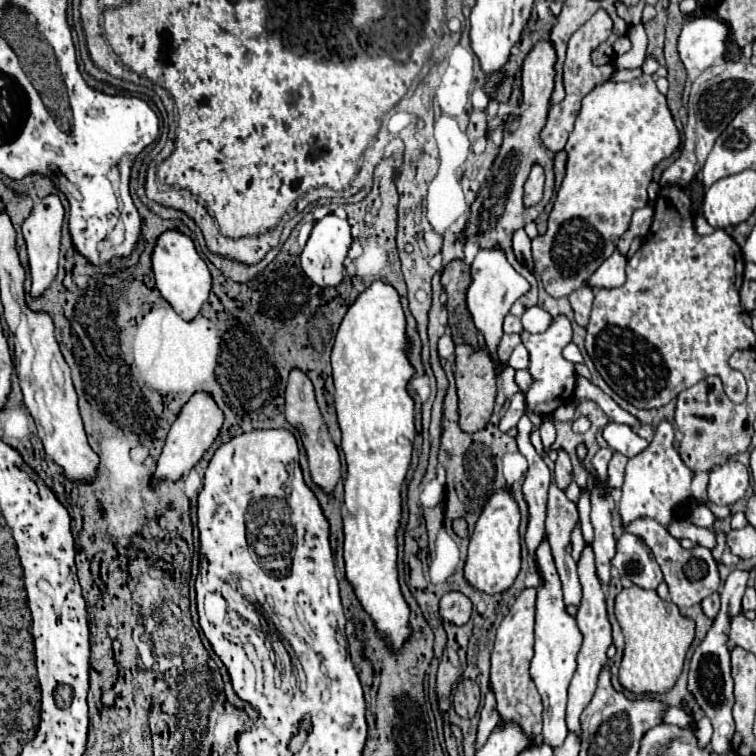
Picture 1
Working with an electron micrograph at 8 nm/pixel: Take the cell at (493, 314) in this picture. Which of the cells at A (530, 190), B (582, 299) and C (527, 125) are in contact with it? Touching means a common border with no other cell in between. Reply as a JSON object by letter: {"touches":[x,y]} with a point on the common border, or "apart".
{"A":"apart","B":"apart","C":{"touches":[513,268]}}

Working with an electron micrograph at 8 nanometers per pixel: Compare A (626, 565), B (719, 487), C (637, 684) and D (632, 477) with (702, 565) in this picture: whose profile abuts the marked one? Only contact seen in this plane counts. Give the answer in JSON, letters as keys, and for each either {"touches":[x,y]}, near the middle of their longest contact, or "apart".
{"A":{"touches":[650,549]},"B":"apart","C":{"touches":[674,603]},"D":{"touches":[646,517]}}

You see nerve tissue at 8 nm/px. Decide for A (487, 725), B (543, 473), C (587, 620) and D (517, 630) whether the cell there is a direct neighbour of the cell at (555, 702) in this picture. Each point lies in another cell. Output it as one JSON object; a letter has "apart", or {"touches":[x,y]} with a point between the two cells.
{"A":"apart","B":{"touches":[536,554]},"C":{"touches":[574,672]},"D":{"touches":[531,661]}}

